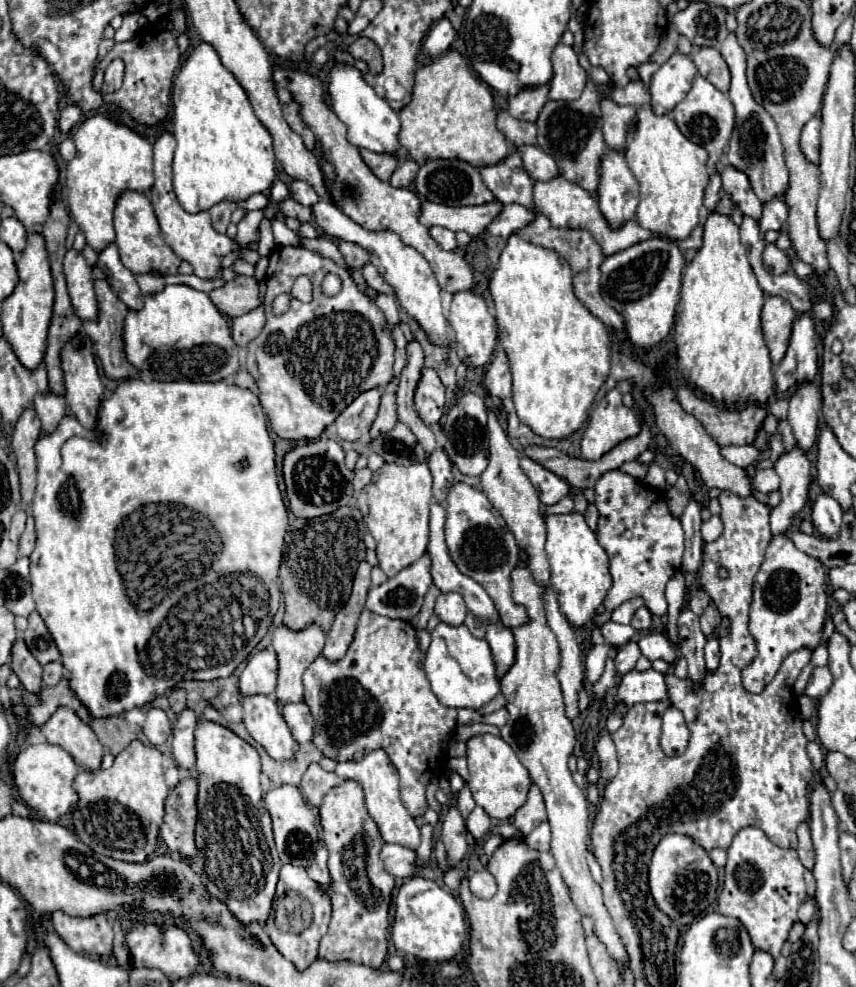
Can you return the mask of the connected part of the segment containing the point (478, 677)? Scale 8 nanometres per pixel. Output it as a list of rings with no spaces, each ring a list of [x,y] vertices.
[[[439,622],[431,632],[431,646],[425,654],[425,674],[433,694],[441,704],[453,708],[479,708],[499,694],[499,678],[495,658],[485,640],[475,638],[467,626],[451,626]]]

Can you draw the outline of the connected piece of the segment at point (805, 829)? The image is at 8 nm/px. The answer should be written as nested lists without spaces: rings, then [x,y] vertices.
[[[807,822],[799,824],[797,836],[799,836],[799,844],[797,844],[799,860],[801,860],[801,864],[807,870],[811,870],[813,864],[815,864],[815,848],[813,848],[813,842],[811,842],[811,834],[809,834],[809,824]]]

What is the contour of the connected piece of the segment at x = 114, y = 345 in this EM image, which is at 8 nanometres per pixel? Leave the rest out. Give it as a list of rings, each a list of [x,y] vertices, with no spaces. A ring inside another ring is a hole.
[[[95,280],[95,294],[97,294],[97,306],[99,306],[99,320],[87,320],[83,322],[83,328],[87,332],[87,336],[95,342],[95,352],[97,358],[101,360],[101,366],[105,370],[105,374],[113,380],[121,380],[121,378],[131,378],[135,376],[135,368],[127,362],[125,352],[123,352],[123,318],[127,314],[125,304],[121,304],[117,292],[113,292],[113,288],[109,286],[107,280]]]

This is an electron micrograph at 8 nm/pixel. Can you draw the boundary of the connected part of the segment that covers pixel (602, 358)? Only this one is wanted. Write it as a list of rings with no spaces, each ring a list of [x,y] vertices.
[[[511,234],[497,270],[491,272],[489,292],[495,302],[499,346],[507,352],[513,372],[513,402],[521,422],[543,438],[567,438],[587,420],[587,410],[609,374],[609,328],[591,316],[575,298],[569,264],[553,250]]]

